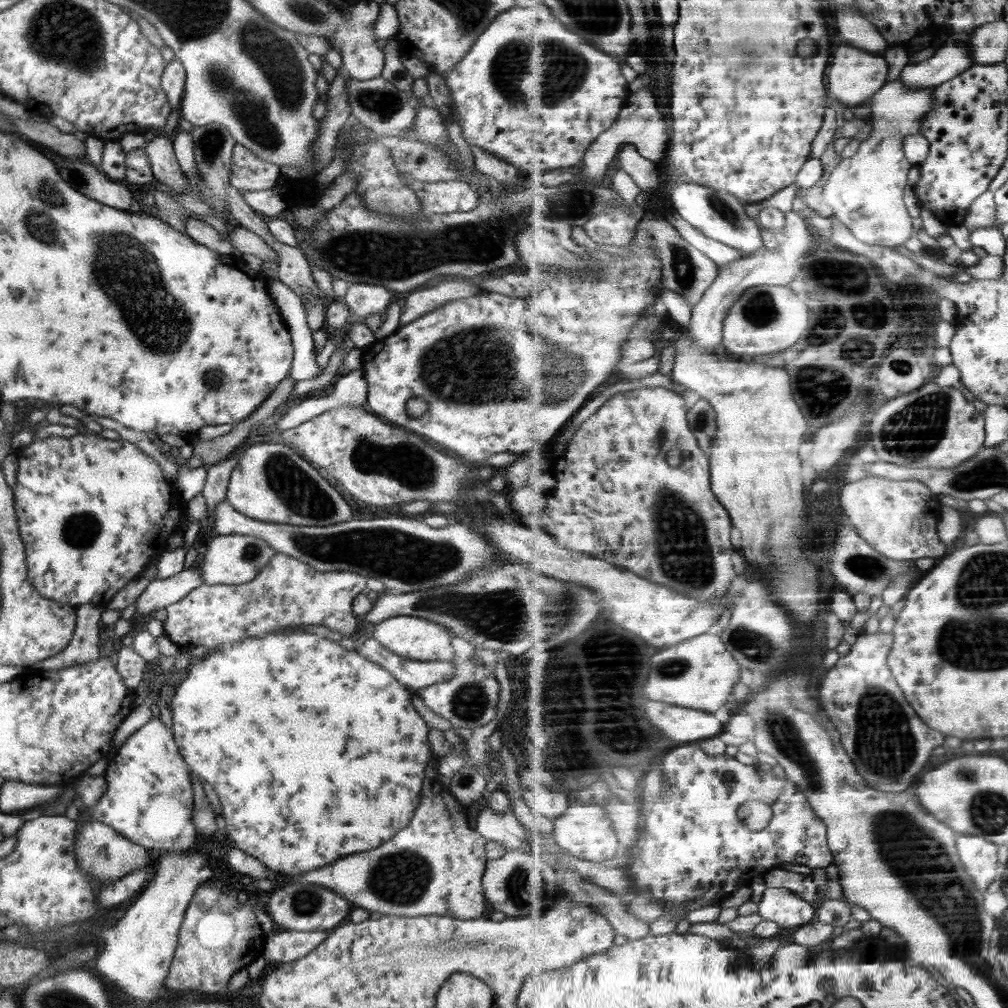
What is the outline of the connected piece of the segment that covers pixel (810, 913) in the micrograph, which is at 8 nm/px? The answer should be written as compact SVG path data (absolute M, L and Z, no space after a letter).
M767 888L758 906L759 913L765 919L780 923L785 933L814 922L819 911L819 904L788 888Z

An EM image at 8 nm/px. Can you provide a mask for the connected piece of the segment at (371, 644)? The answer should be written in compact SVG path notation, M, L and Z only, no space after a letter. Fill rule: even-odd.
M368 638L354 648L368 660L379 664L412 693L454 675L454 664L446 661L415 661L392 652L378 640Z

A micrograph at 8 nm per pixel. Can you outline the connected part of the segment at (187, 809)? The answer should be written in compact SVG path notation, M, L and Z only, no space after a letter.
M152 717L144 726L134 731L116 754L108 759L105 771L106 792L93 806L92 818L97 823L110 826L116 833L132 840L145 849L155 853L162 850L184 850L187 852L197 836L195 826L192 826L192 784L190 784L190 768L176 746L172 728L166 727L159 718Z

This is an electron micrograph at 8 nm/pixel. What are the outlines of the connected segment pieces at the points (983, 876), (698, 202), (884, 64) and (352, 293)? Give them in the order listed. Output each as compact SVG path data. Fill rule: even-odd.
M958 835L958 848L964 866L974 878L976 886L986 892L1002 875L1002 866L998 862L1001 844L986 840L984 836Z
M680 184L672 192L672 200L676 212L706 236L735 247L740 252L746 252L746 255L752 255L764 246L762 225L758 219L754 220L748 214L746 203L738 196L728 194L728 198L720 198L716 188L702 186L702 184Z
M842 45L833 60L834 66L832 66L832 72L829 72L829 92L834 92L834 97L844 102L846 107L856 107L871 101L873 96L889 82L888 76L892 68L883 55L850 45Z
M350 283L341 299L350 312L351 320L362 323L370 314L384 314L391 303L392 294L382 286Z

